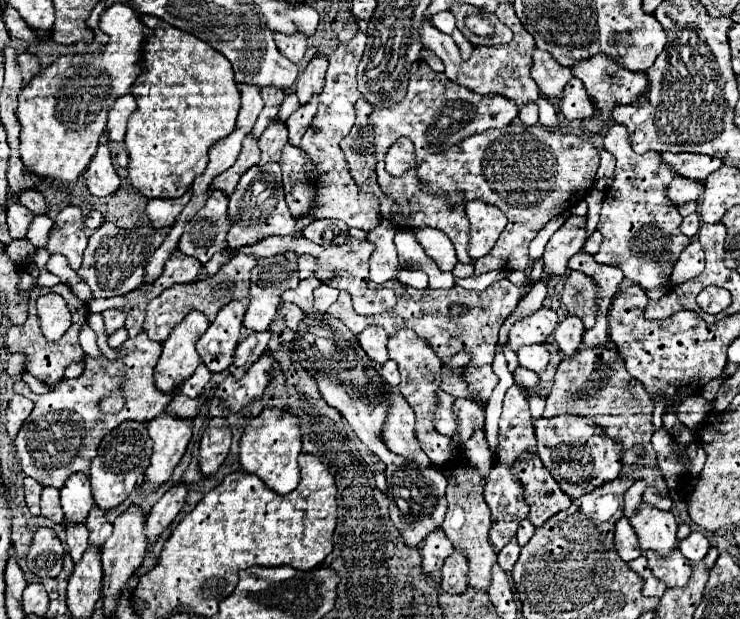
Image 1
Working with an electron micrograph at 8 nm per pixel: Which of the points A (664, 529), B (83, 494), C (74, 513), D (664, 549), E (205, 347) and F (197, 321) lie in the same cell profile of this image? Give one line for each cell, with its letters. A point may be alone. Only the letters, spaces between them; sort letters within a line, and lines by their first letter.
A D
B C
E
F

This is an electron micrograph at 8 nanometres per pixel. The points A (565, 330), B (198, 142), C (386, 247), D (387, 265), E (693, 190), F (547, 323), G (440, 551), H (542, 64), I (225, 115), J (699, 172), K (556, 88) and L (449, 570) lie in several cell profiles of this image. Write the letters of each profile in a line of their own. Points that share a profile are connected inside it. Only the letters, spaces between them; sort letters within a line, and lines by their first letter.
A
B I
C D
E
F
G
H K
J
L

